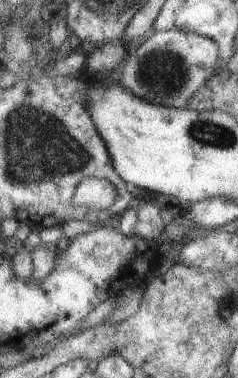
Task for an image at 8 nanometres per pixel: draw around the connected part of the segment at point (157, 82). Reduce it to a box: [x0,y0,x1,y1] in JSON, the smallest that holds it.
[121,29,221,109]

